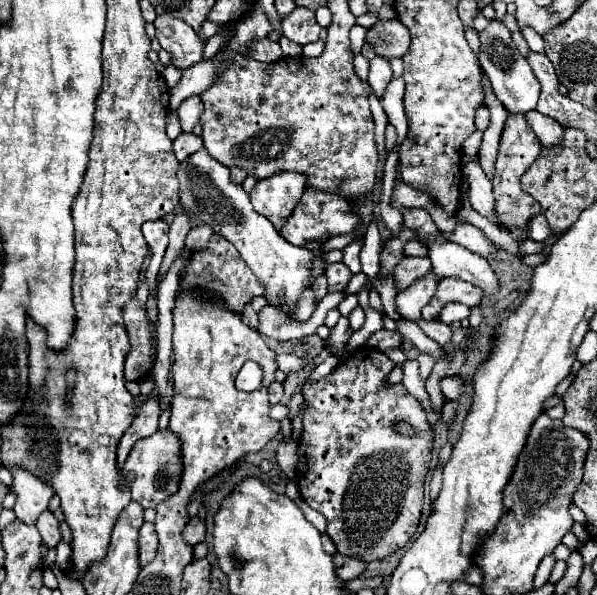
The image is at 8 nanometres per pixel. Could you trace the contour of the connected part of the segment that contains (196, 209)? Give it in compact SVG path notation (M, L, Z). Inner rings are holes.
M205 148L191 154L187 160L183 160L179 164L177 180L181 184L179 198L181 198L183 210L187 214L197 216L201 222L211 226L217 234L221 234L231 244L235 244L241 258L247 262L247 266L253 270L253 274L263 284L267 302L271 306L275 306L279 312L283 312L289 320L293 320L299 296L305 290L313 288L311 266L313 266L315 258L321 258L325 264L341 262L341 258L343 258L343 254L339 250L331 250L325 256L321 256L315 250L287 244L287 240L283 240L279 230L265 216L259 216L253 210L247 192L229 180L229 168L223 164L217 164L217 160L211 158ZM281 294L283 294L283 306L279 302Z

